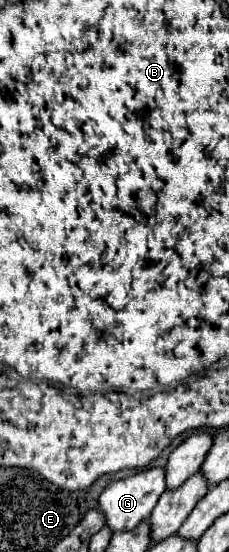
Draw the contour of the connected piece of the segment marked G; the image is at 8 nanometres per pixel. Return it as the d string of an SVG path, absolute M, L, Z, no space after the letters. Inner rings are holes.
M148 468L148 470L136 472L130 478L124 478L124 480L118 480L118 482L112 482L110 486L106 486L106 490L98 498L98 510L104 514L106 526L112 532L134 530L142 520L148 520L152 506L156 506L156 502L164 490L166 490L164 470L162 468Z

